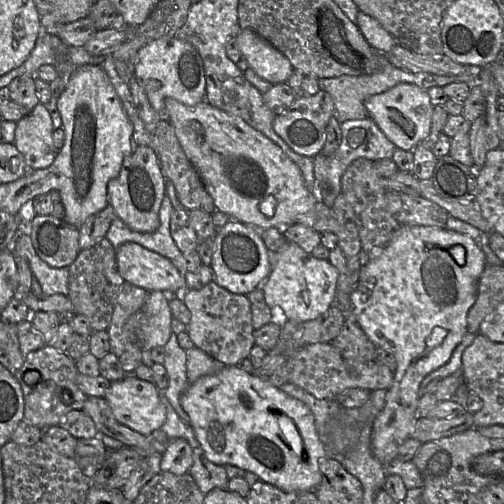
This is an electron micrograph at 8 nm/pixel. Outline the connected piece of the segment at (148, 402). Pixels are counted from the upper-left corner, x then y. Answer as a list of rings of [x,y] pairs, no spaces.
[[[137,377],[113,381],[104,398],[118,422],[142,435],[149,435],[160,429],[166,420],[166,407],[160,399],[156,385]]]

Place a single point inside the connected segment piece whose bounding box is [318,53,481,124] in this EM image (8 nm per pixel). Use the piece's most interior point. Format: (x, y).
(348, 93)

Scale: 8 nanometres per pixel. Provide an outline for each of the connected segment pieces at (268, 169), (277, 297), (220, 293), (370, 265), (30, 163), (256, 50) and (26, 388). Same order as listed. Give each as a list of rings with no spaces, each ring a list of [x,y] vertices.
[[[166,98],[164,103],[167,121],[174,127],[176,137],[212,197],[216,211],[224,212],[260,232],[291,226],[298,215],[307,213],[316,205],[317,201],[306,187],[299,167],[279,146],[243,119],[210,105],[206,100],[196,106],[184,105],[174,98]]]
[[[287,242],[283,250],[271,253],[271,269],[262,290],[271,309],[278,306],[289,320],[308,321],[334,305],[338,279],[339,271],[328,260],[317,259],[295,243]]]
[[[212,281],[201,289],[187,290],[183,302],[191,314],[187,333],[195,347],[226,366],[238,366],[249,357],[255,343],[250,302],[246,295],[229,292]]]
[[[402,225],[383,253],[363,266],[357,286],[351,294],[357,325],[370,341],[392,352],[397,361],[385,406],[376,417],[371,430],[371,451],[383,465],[397,456],[400,447],[415,428],[419,386],[425,376],[446,364],[467,332],[467,314],[476,301],[479,278],[487,265],[478,239],[447,228]]]
[[[39,102],[17,122],[14,145],[25,157],[28,171],[49,167],[57,156],[52,118],[45,105]]]
[[[241,29],[236,38],[243,57],[259,77],[272,84],[287,82],[294,67],[285,55],[251,29]]]
[[[45,345],[25,357],[23,366],[14,372],[24,395],[23,420],[41,430],[59,426],[62,418],[73,410],[83,410],[87,396],[79,389],[76,381],[78,371],[75,361],[53,345]]]

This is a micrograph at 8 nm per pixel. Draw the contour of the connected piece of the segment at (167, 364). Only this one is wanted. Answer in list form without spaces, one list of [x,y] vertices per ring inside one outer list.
[[[172,332],[169,340],[164,345],[165,359],[163,366],[169,376],[169,385],[164,393],[178,416],[185,424],[190,424],[187,413],[181,406],[180,398],[190,384],[187,378],[187,353],[183,350],[177,339],[177,334]]]

